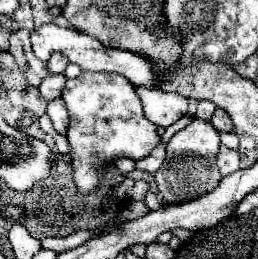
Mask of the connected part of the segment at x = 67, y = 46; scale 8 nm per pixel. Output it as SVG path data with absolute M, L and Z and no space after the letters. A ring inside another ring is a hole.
M46 23L32 30L30 37L35 55L43 62L50 59L50 53L60 51L70 59L70 63L80 65L82 71L110 71L110 73L118 73L118 75L126 77L136 87L158 89L158 69L154 67L154 63L148 63L148 59L138 53L130 53L130 51L114 49L114 47L104 47L98 39L94 39L90 35L84 35L76 29L62 29L54 23Z

